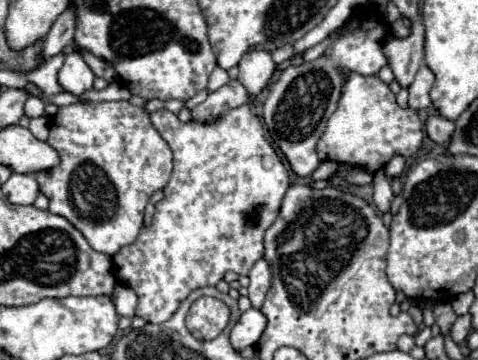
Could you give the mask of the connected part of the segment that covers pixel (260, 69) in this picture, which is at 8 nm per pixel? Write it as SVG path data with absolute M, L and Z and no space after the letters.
M248 51L238 65L238 81L246 87L248 97L254 99L270 81L276 65L268 51Z

